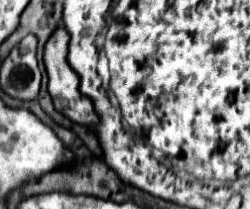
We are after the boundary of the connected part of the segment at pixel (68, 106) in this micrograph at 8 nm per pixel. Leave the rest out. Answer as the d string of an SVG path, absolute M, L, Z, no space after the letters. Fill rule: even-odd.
M61 24L53 34L51 38L47 40L45 44L45 50L43 50L43 62L45 62L45 70L47 70L47 76L49 76L49 96L53 100L53 106L57 112L61 112L63 116L67 116L69 120L77 122L77 124L83 124L83 126L89 126L97 120L97 114L93 110L93 104L89 98L85 98L83 94L79 94L79 76L73 72L73 68L67 64L67 46L69 46L69 32L65 32L65 26Z

